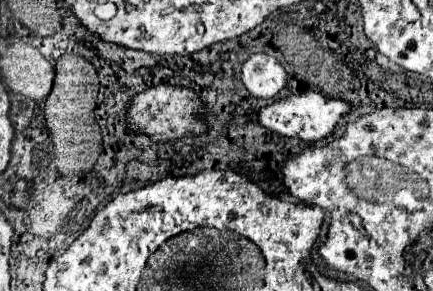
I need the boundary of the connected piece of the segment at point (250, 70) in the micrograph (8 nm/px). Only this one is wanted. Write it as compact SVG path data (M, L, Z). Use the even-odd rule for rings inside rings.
M251 54L243 64L243 84L259 98L273 98L287 84L285 68L269 54Z

